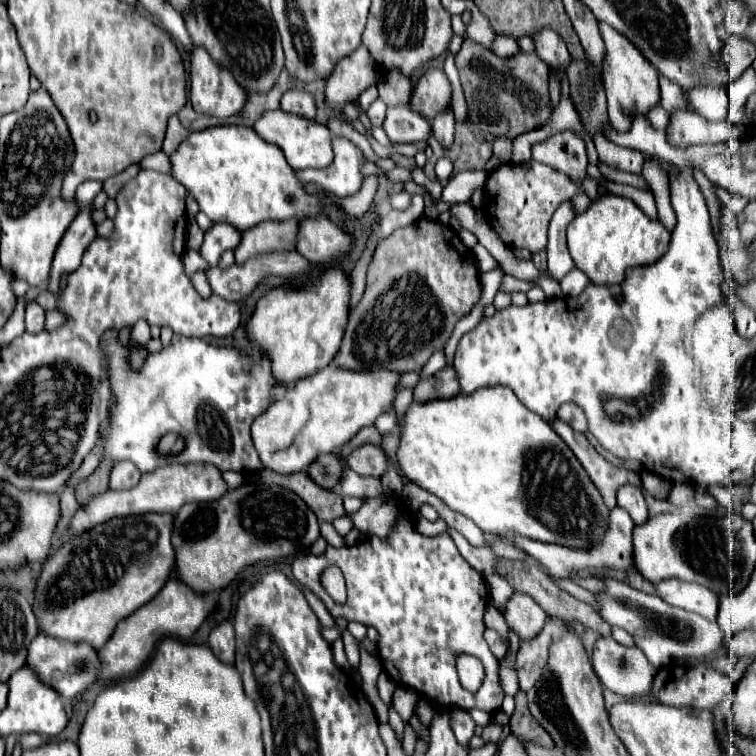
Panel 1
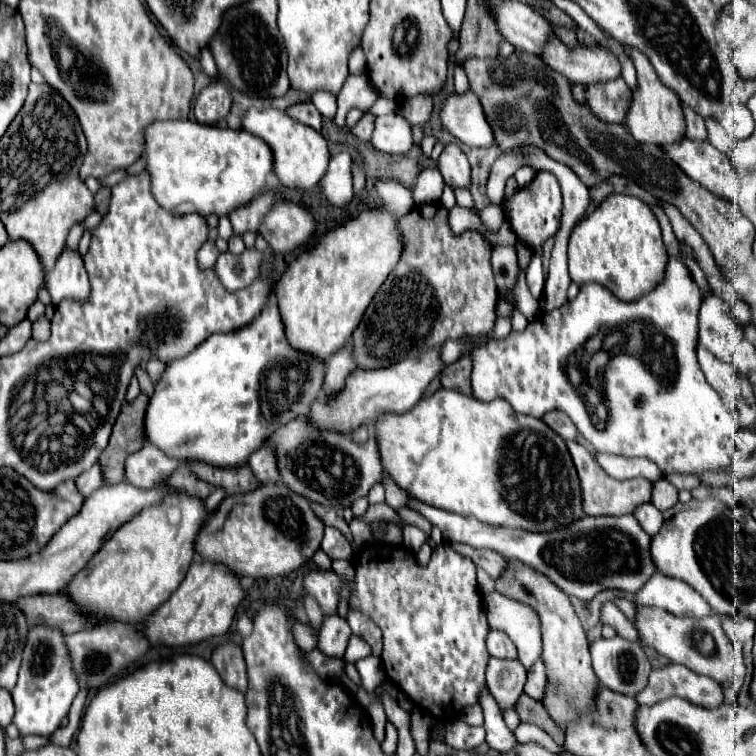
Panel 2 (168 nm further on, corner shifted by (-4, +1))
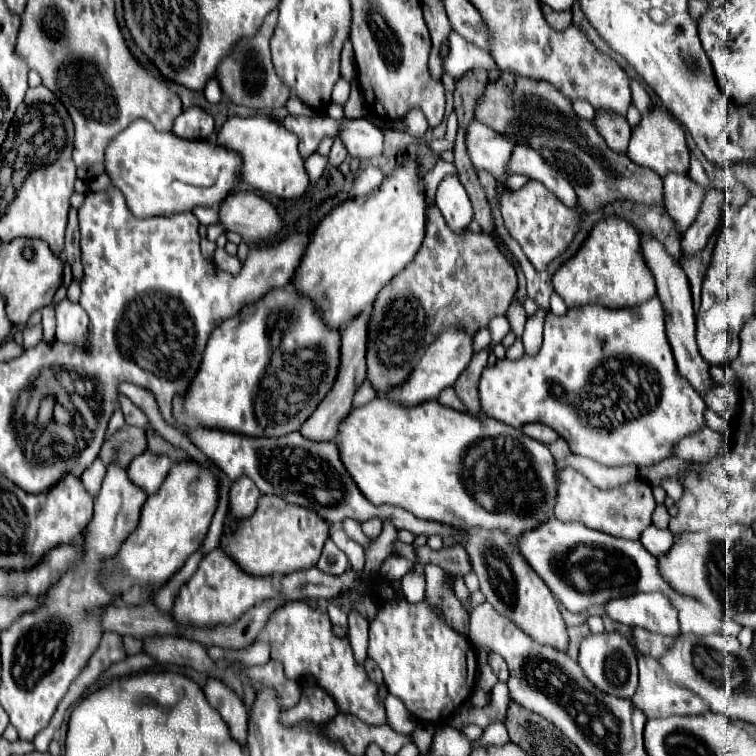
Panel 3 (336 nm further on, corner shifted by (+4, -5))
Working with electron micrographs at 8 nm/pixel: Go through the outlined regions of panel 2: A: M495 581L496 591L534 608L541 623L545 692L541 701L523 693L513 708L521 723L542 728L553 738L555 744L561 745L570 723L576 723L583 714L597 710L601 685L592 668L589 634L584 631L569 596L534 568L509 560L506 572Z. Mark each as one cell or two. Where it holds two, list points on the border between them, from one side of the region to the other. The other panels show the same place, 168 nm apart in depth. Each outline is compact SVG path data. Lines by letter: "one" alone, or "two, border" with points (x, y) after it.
A: two, border (541, 701), (546, 713), (564, 731)

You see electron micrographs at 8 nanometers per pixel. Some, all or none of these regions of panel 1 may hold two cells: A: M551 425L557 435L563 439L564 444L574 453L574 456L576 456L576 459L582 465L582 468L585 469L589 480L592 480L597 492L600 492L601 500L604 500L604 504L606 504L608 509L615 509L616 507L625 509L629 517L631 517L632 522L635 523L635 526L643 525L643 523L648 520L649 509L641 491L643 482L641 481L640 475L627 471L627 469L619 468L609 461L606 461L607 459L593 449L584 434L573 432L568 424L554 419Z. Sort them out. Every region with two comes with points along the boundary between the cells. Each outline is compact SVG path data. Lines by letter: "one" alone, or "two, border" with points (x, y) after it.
A: two, border (640, 489), (633, 484), (626, 483), (616, 493), (617, 506)

